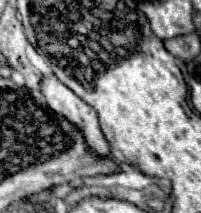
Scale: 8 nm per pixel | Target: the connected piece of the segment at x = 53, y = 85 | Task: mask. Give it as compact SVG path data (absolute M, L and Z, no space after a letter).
M45 78L41 82L41 92L47 98L49 108L55 114L63 116L65 120L69 120L71 124L75 124L81 130L81 134L85 138L85 146L89 148L91 154L95 154L99 158L113 158L111 148L99 128L97 112L89 104L79 100L79 96L75 96L57 78Z

